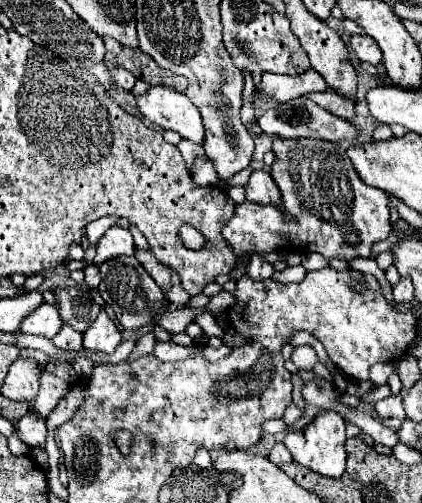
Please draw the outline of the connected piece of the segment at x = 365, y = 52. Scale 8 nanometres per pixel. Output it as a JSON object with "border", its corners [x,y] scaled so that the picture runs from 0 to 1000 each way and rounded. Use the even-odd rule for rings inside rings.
{"border":[[[832,70],[827,89],[841,101],[841,109],[865,125],[893,129],[908,121],[908,105],[903,105],[898,89],[874,70]]]}

